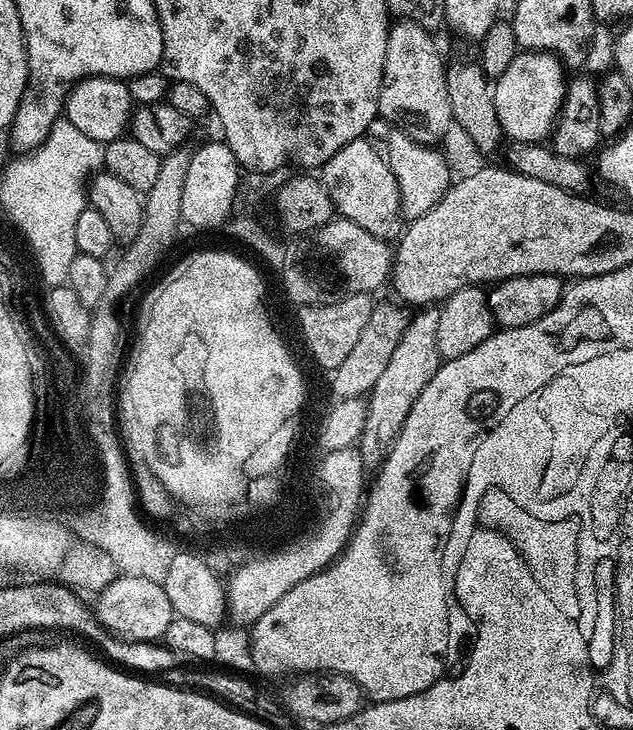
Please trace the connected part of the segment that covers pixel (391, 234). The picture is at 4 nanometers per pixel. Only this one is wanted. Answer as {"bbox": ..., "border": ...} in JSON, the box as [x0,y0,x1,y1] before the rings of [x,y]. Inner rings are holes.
{"bbox":[322,138,402,242],"border":[[[367,138],[350,142],[334,158],[325,162],[322,179],[329,192],[330,202],[341,217],[374,234],[374,238],[392,242],[401,235],[402,213],[398,182],[390,174],[390,166],[384,161],[384,153]]]}

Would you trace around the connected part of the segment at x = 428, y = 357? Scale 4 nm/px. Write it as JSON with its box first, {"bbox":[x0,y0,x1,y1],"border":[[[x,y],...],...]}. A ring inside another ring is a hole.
{"bbox":[358,310,442,466],"border":[[[420,310],[417,312],[420,313],[409,319],[406,330],[398,346],[395,347],[393,356],[390,357],[390,363],[387,364],[386,370],[382,370],[378,382],[374,382],[371,392],[366,397],[368,405],[366,426],[358,441],[360,457],[365,466],[378,466],[383,462],[406,422],[406,414],[410,414],[410,406],[414,406],[418,394],[426,390],[426,382],[434,378],[434,374],[442,363],[436,337],[439,311]]]}

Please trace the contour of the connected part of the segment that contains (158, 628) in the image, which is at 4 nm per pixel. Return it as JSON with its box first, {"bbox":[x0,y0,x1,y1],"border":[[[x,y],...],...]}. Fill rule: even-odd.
{"bbox":[94,574,174,642],"border":[[[137,574],[131,576],[117,575],[107,586],[101,588],[94,600],[94,611],[98,622],[115,636],[132,642],[163,641],[166,626],[170,626],[174,615],[170,606],[170,598],[166,598],[163,583],[150,578],[142,578]]]}

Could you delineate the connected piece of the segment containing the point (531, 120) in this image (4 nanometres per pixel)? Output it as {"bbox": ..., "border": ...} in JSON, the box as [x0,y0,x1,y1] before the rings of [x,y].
{"bbox":[492,51,566,144],"border":[[[521,51],[492,84],[492,101],[501,133],[509,141],[521,140],[527,144],[547,141],[556,127],[565,87],[566,69],[552,53]]]}

